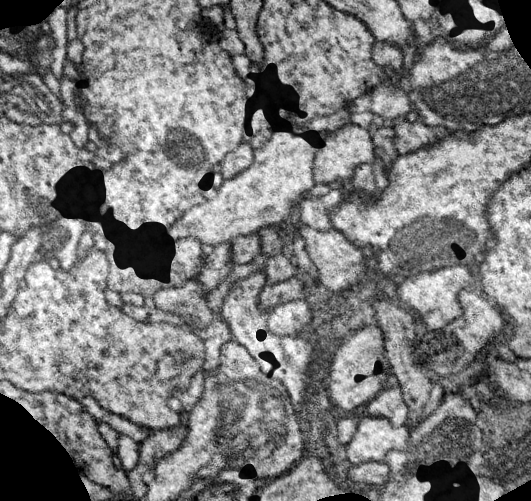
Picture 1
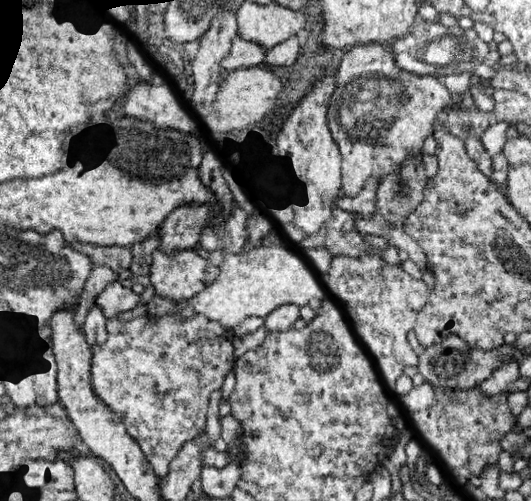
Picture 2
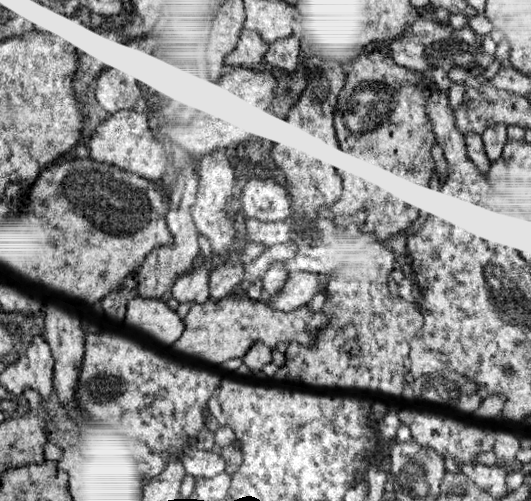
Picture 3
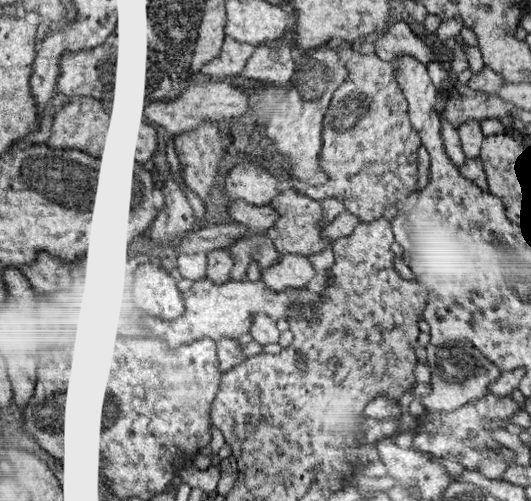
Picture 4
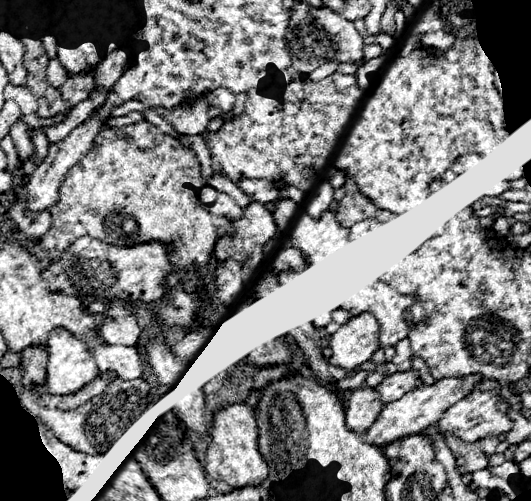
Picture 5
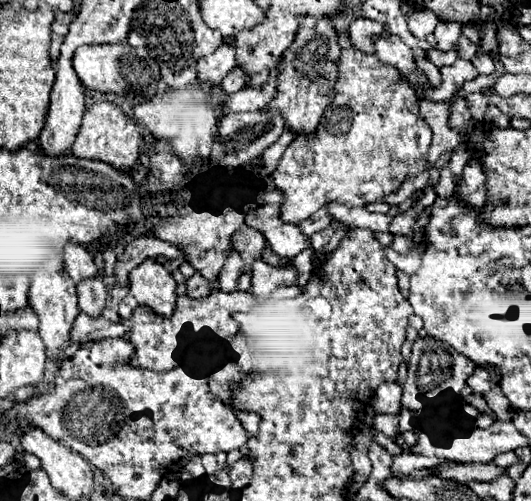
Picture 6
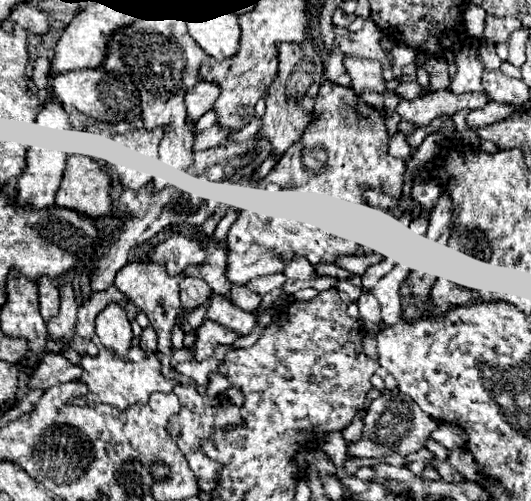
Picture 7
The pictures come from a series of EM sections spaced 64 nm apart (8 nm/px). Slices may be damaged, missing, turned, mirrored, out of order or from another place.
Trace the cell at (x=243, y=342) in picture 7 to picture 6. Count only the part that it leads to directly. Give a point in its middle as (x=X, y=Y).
(x=303, y=263)

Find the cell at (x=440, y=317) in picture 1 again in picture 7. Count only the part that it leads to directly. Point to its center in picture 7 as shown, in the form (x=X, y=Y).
(x=84, y=185)

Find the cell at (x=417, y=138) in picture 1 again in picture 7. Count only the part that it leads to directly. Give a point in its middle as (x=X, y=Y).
(x=50, y=299)

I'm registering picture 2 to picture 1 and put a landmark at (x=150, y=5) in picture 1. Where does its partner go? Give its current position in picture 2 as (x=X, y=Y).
(x=278, y=498)

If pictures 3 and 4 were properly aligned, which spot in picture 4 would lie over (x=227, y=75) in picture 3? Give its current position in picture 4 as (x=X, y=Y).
(x=212, y=83)

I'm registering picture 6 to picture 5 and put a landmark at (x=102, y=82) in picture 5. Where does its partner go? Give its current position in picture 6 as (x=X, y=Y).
(x=471, y=158)

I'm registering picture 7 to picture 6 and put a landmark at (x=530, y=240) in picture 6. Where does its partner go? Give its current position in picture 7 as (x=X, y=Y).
(x=493, y=306)

